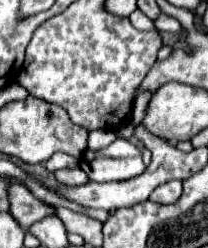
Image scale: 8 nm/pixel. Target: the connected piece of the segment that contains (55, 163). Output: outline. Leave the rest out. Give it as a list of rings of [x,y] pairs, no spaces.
[[[55,154],[45,166],[47,166],[47,170],[55,172],[59,168],[77,168],[79,166],[79,160],[73,158],[73,156],[67,156],[67,154]]]

